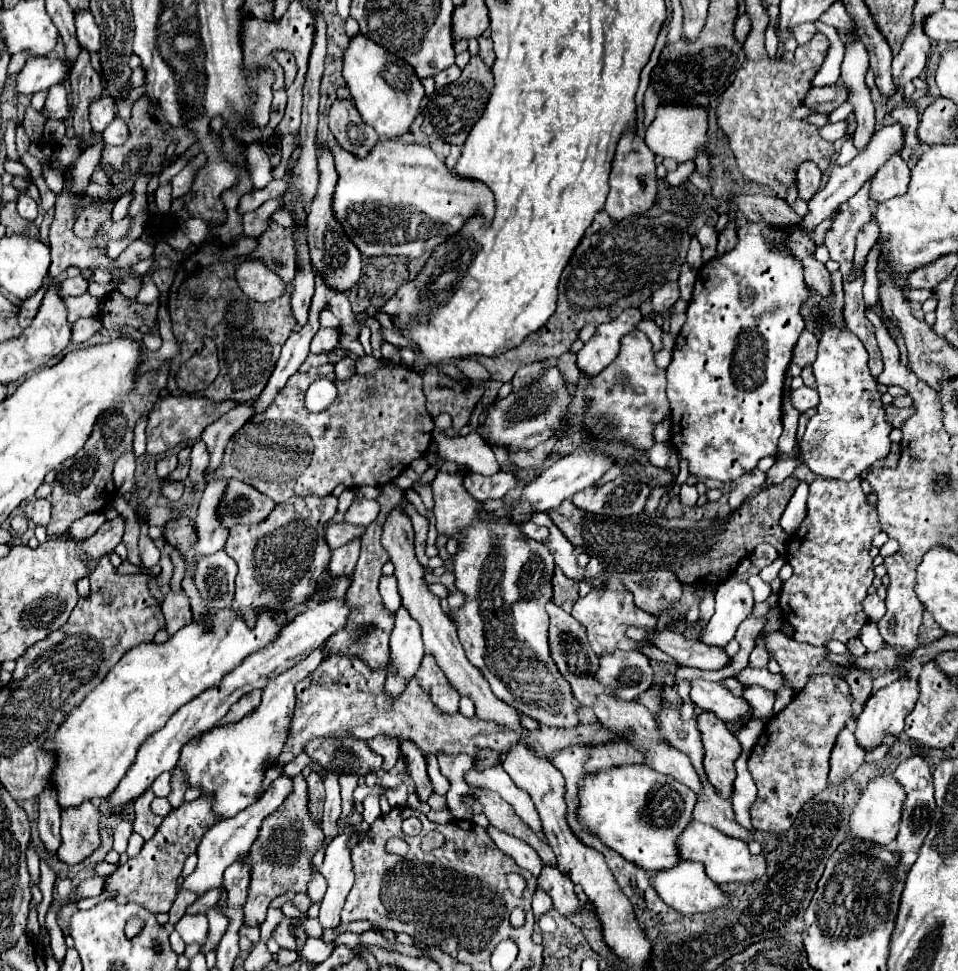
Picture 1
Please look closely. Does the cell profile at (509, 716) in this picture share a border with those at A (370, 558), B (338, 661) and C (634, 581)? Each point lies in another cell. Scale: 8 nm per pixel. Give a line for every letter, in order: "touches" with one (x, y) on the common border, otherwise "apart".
A: touches (381, 532)
B: touches (498, 725)
C: apart

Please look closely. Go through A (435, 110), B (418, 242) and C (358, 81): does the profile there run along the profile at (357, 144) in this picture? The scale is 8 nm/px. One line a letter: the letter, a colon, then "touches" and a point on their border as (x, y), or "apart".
A: apart
B: touches (354, 153)
C: touches (362, 119)

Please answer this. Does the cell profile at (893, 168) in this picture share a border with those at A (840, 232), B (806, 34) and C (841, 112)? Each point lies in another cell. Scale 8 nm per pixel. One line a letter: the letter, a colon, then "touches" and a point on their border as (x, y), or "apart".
A: touches (869, 193)
B: apart
C: apart

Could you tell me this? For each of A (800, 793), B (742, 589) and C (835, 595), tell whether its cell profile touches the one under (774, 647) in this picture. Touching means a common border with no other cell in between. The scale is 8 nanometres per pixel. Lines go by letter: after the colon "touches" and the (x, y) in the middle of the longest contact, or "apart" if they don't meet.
A: touches (810, 675)
B: apart
C: touches (808, 643)

